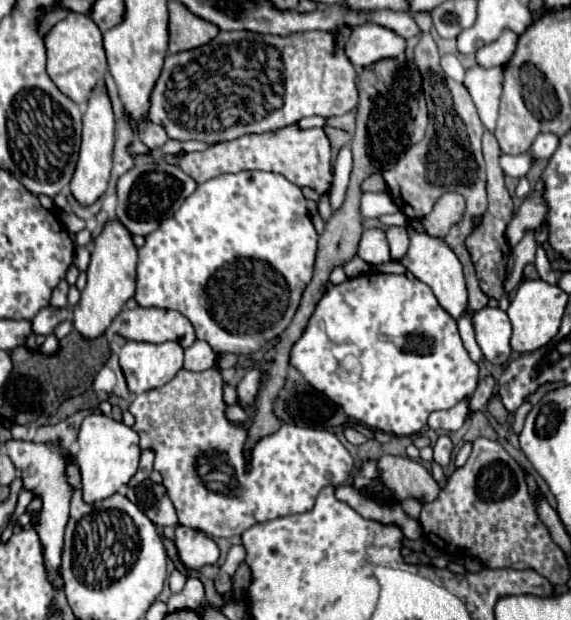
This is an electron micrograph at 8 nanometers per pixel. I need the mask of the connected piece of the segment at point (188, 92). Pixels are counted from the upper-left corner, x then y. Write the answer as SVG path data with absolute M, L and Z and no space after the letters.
M341 28L339 30L339 50L333 48L335 36L331 32L297 32L297 36L261 36L259 32L219 32L217 38L213 38L213 42L199 46L195 50L185 50L185 52L177 52L177 54L167 54L165 56L165 66L161 70L161 76L157 78L153 90L151 90L151 106L149 106L149 120L153 124L159 124L165 128L167 136L171 140L201 140L207 144L217 144L217 142L225 142L225 140L235 140L239 136L245 134L263 134L263 132L273 132L279 128L285 128L293 122L297 122L303 116L323 116L323 118L331 118L331 116L341 116L349 110L353 110L357 106L357 86L355 86L355 70L353 64L347 60L347 56L343 54L343 44L349 38L351 28Z

